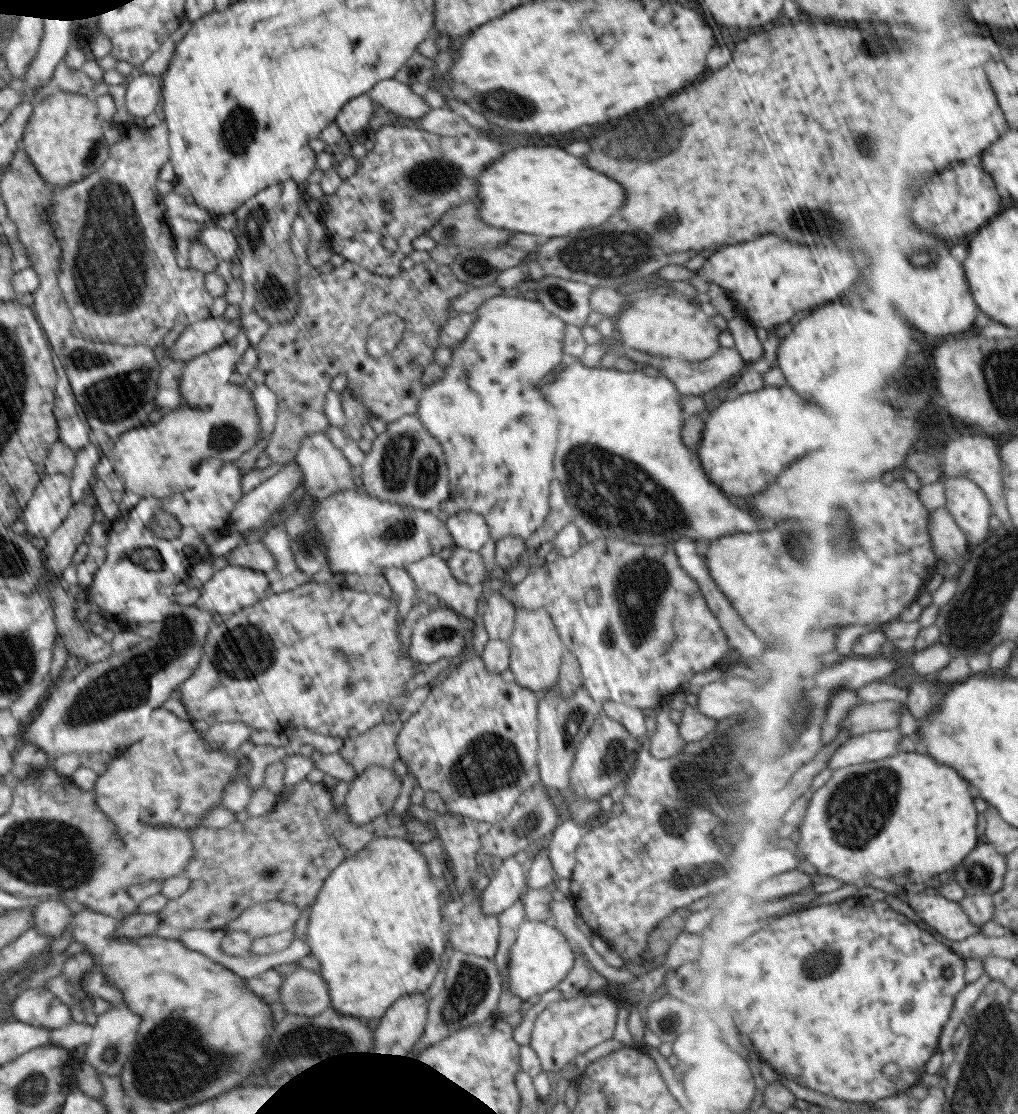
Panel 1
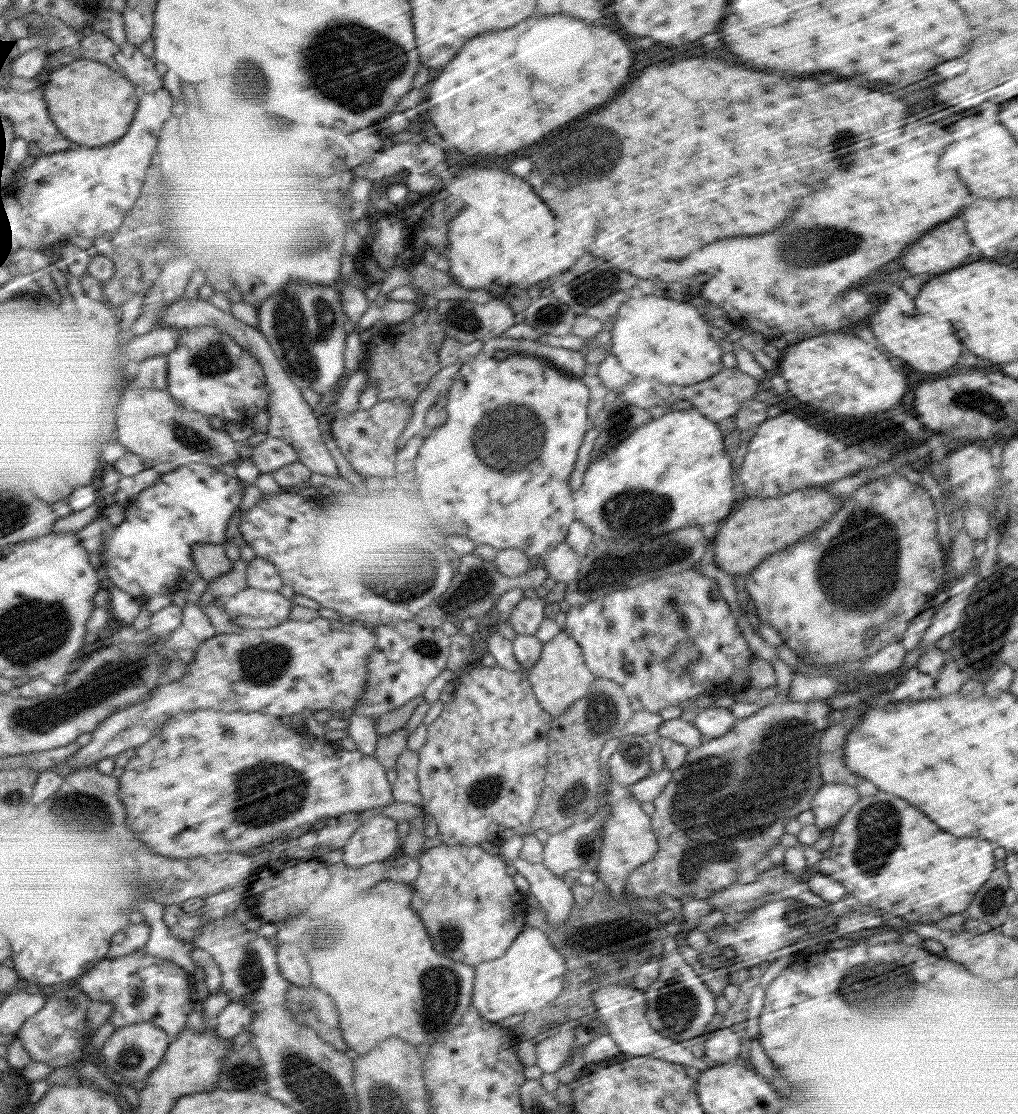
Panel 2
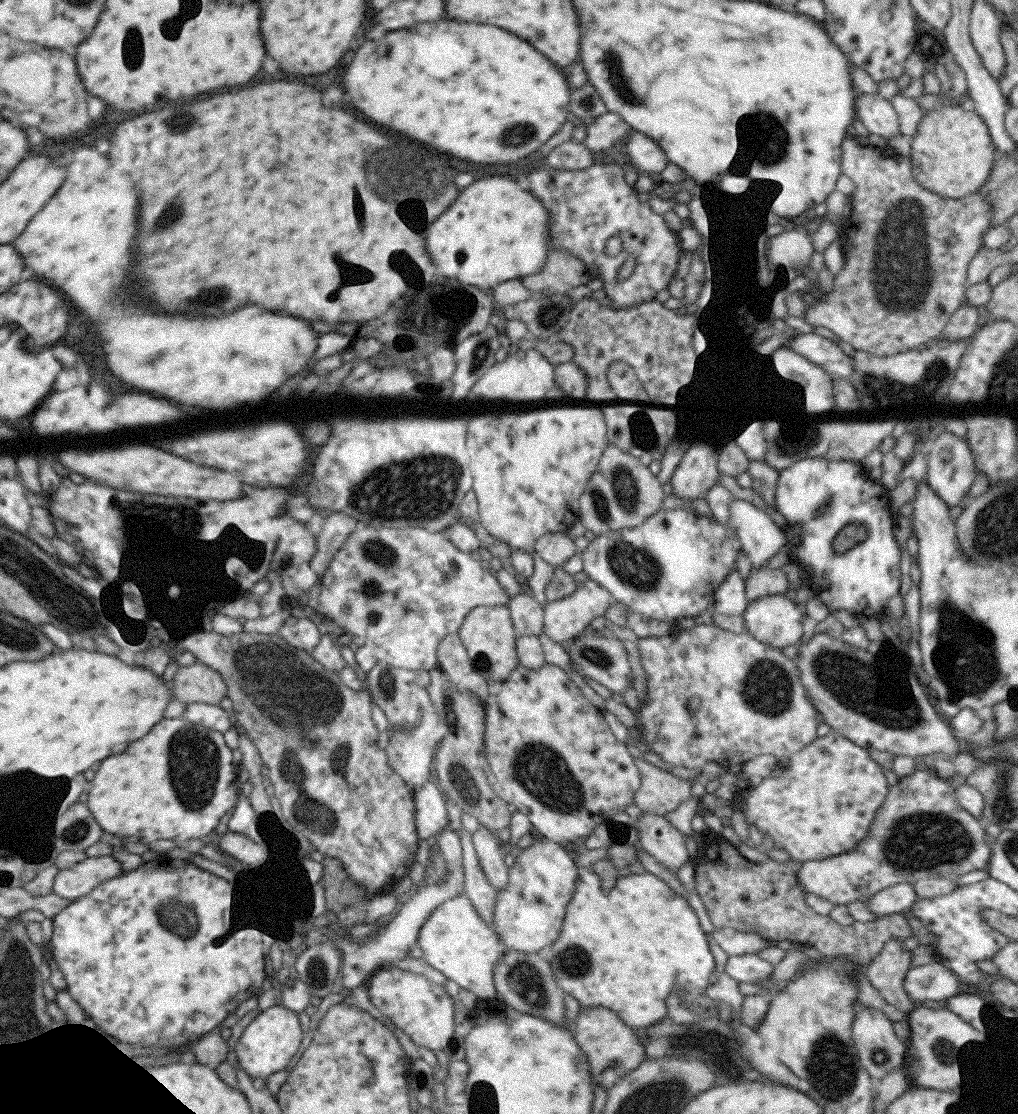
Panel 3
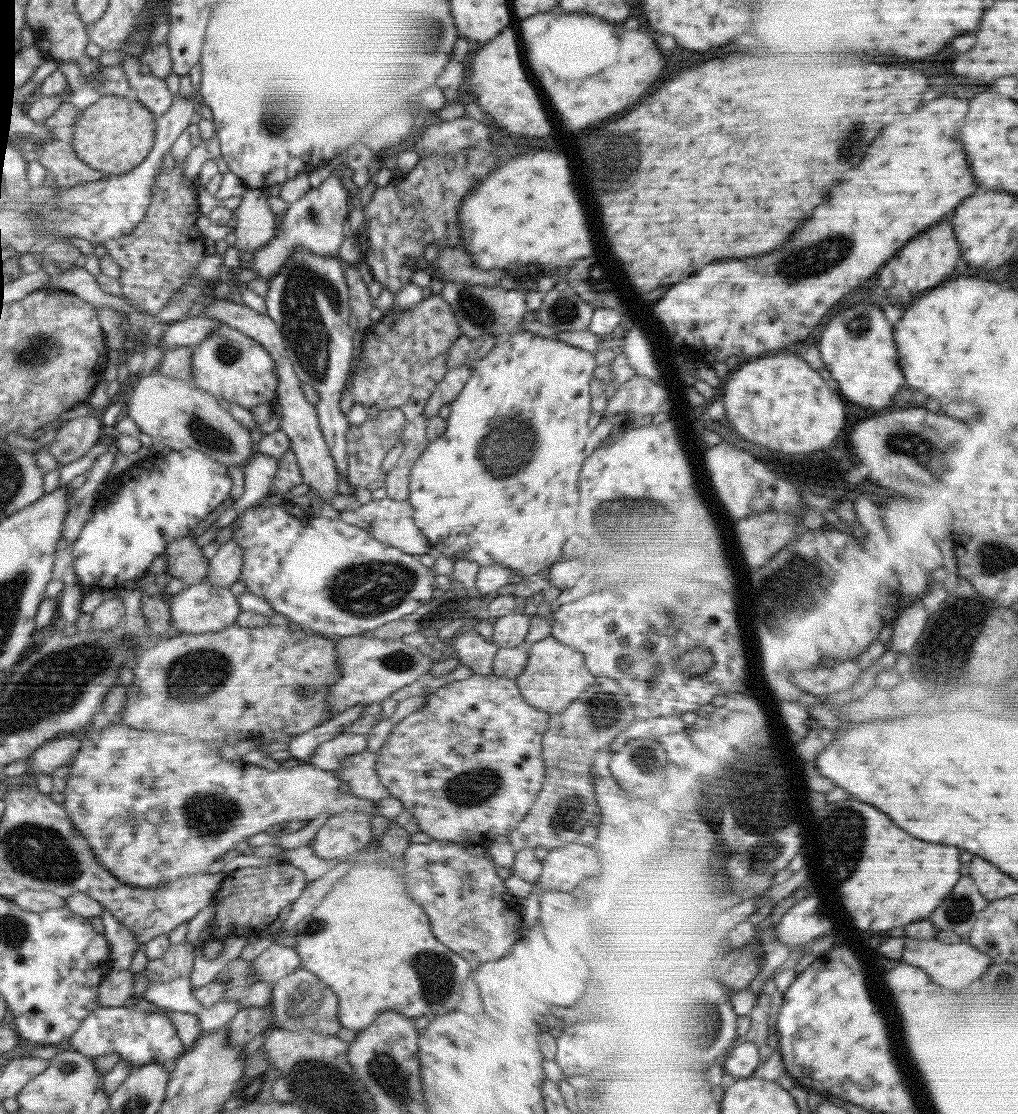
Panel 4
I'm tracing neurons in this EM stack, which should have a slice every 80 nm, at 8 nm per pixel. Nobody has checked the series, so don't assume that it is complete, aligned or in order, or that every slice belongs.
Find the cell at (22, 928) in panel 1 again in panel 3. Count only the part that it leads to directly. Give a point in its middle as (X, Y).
(1014, 930)

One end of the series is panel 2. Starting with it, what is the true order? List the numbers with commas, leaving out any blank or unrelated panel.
2, 4, 3, 1

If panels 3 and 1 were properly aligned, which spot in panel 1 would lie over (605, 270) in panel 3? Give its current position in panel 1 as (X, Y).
(400, 229)

